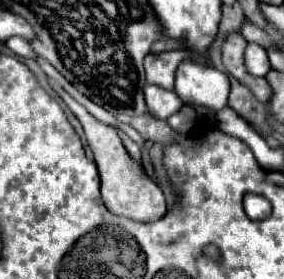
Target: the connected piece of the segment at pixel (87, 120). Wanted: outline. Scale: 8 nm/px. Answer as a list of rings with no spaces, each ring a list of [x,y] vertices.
[[[49,79],[49,83],[59,93],[59,97],[67,103],[71,113],[79,119],[79,123],[83,125],[83,131],[85,131],[85,137],[87,137],[87,145],[91,147],[91,151],[95,155],[97,169],[99,169],[101,195],[103,195],[105,207],[113,215],[129,217],[129,219],[135,219],[135,221],[141,221],[141,223],[151,223],[155,219],[165,217],[167,211],[165,211],[165,195],[163,195],[163,191],[147,177],[145,169],[127,155],[127,151],[125,151],[125,147],[123,147],[123,143],[121,143],[119,135],[117,135],[117,129],[97,121],[95,117],[91,117],[87,113],[87,109],[83,105],[79,105],[73,97],[69,97],[53,79]]]

